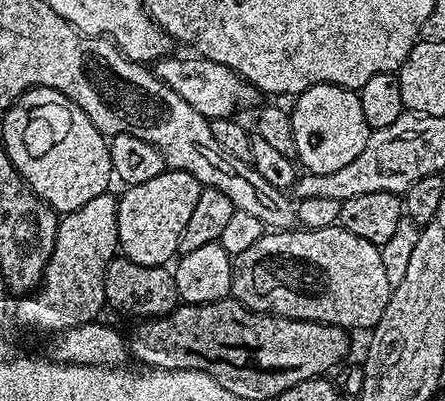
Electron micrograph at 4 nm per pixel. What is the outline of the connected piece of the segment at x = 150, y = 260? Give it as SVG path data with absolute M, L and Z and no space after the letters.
M173 169L161 171L156 177L152 177L152 181L144 181L144 185L126 187L118 199L118 245L121 254L140 265L160 267L169 264L178 255L180 233L184 233L184 225L188 225L188 216L191 215L202 189L202 184L196 181L196 177L192 177L192 173Z

